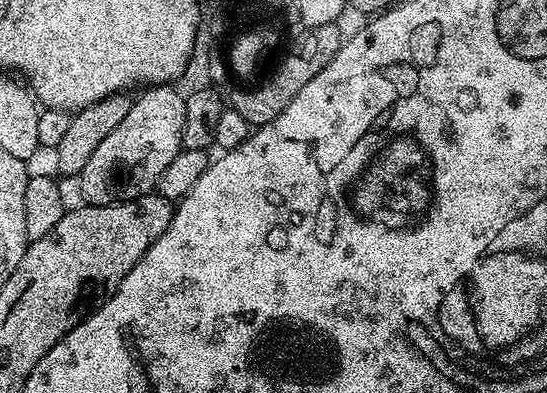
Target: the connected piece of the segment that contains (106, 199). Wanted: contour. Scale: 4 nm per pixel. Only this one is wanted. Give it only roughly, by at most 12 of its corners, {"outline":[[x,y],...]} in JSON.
{"outline":[[157,84],[94,150],[84,204],[155,189],[184,148],[186,102]]}

